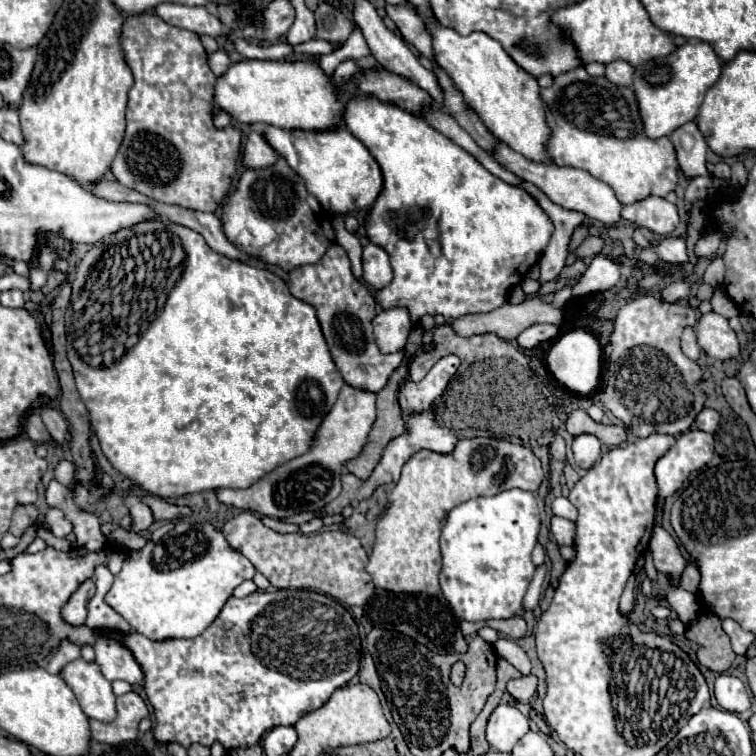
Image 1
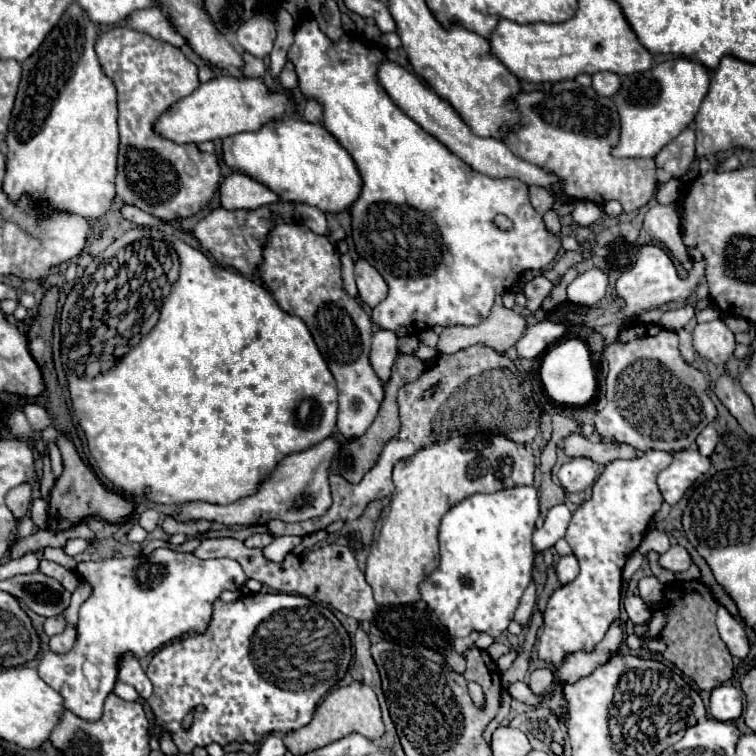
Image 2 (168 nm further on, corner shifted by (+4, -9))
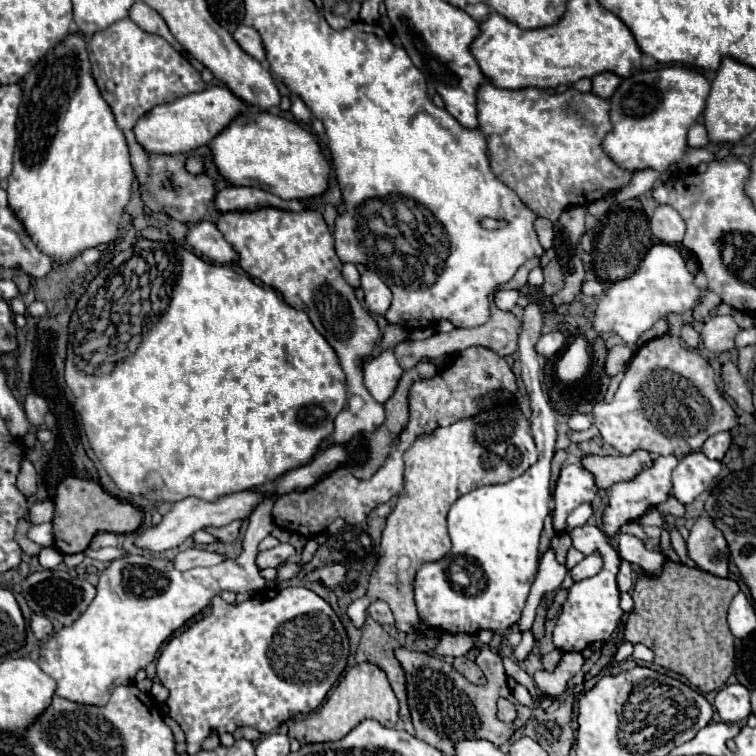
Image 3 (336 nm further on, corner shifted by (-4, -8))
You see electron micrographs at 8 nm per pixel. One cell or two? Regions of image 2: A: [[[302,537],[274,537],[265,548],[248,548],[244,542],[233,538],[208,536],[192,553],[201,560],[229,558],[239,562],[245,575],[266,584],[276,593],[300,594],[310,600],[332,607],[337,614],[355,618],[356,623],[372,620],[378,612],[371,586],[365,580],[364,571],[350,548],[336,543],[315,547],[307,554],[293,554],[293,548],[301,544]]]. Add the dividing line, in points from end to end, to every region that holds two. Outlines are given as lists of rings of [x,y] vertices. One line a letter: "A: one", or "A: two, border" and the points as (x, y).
A: two, border (262, 549), (262, 553), (268, 559), (277, 562), (290, 553)

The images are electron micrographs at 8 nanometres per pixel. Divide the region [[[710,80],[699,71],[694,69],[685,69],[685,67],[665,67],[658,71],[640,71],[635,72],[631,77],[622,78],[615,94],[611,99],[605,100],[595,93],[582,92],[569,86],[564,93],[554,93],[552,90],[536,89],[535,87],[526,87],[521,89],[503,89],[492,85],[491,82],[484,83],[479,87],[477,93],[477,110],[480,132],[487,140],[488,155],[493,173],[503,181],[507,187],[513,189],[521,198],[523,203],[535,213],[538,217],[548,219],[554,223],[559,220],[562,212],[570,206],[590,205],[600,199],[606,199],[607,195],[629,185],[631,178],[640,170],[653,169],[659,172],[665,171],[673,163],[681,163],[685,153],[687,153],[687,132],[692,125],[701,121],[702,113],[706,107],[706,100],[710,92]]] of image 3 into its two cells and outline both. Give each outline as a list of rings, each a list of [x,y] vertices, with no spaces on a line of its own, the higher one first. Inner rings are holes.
[[[685,67],[640,71],[622,78],[615,94],[608,99],[613,129],[603,139],[603,149],[616,165],[628,171],[653,169],[662,172],[673,163],[681,163],[687,153],[688,129],[701,121],[710,82],[695,68]]]
[[[488,82],[478,89],[477,110],[478,130],[486,137],[493,173],[513,189],[535,215],[552,223],[570,206],[586,207],[606,199],[607,195],[629,185],[633,175],[639,172],[619,167],[603,149],[603,139],[613,129],[611,104],[591,90],[582,92],[569,86],[564,93],[554,93],[535,87],[503,89]]]

